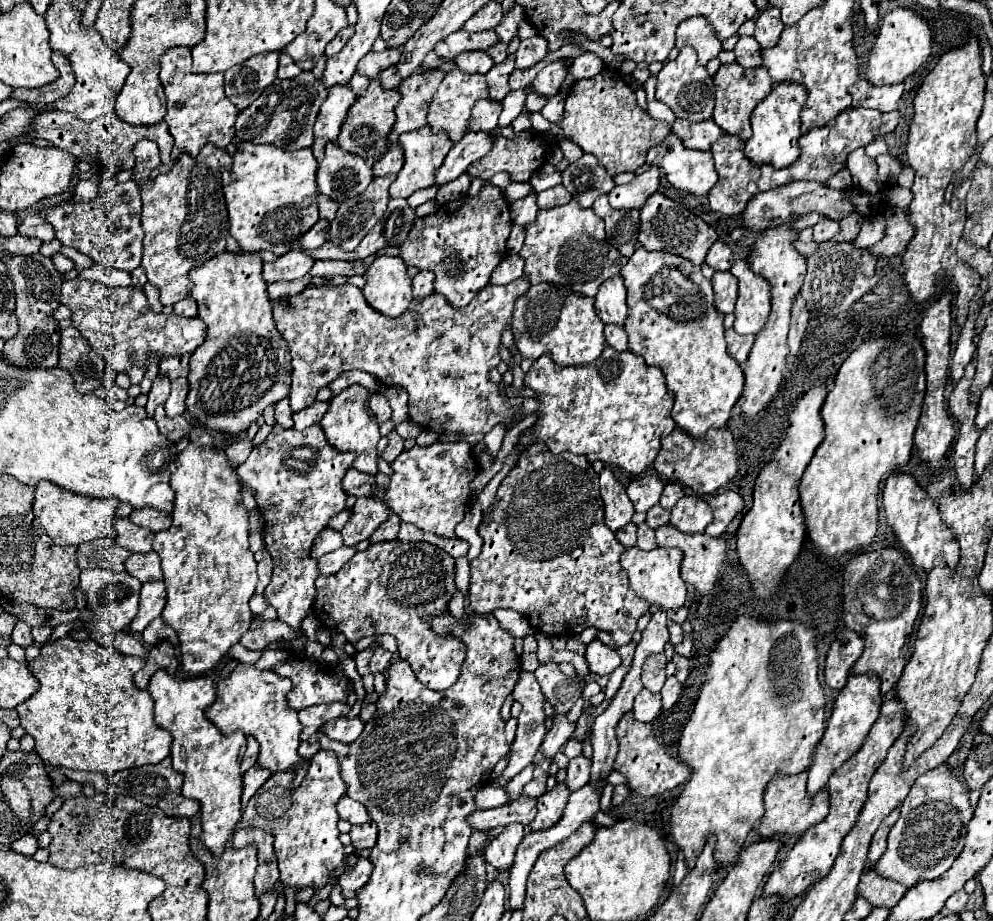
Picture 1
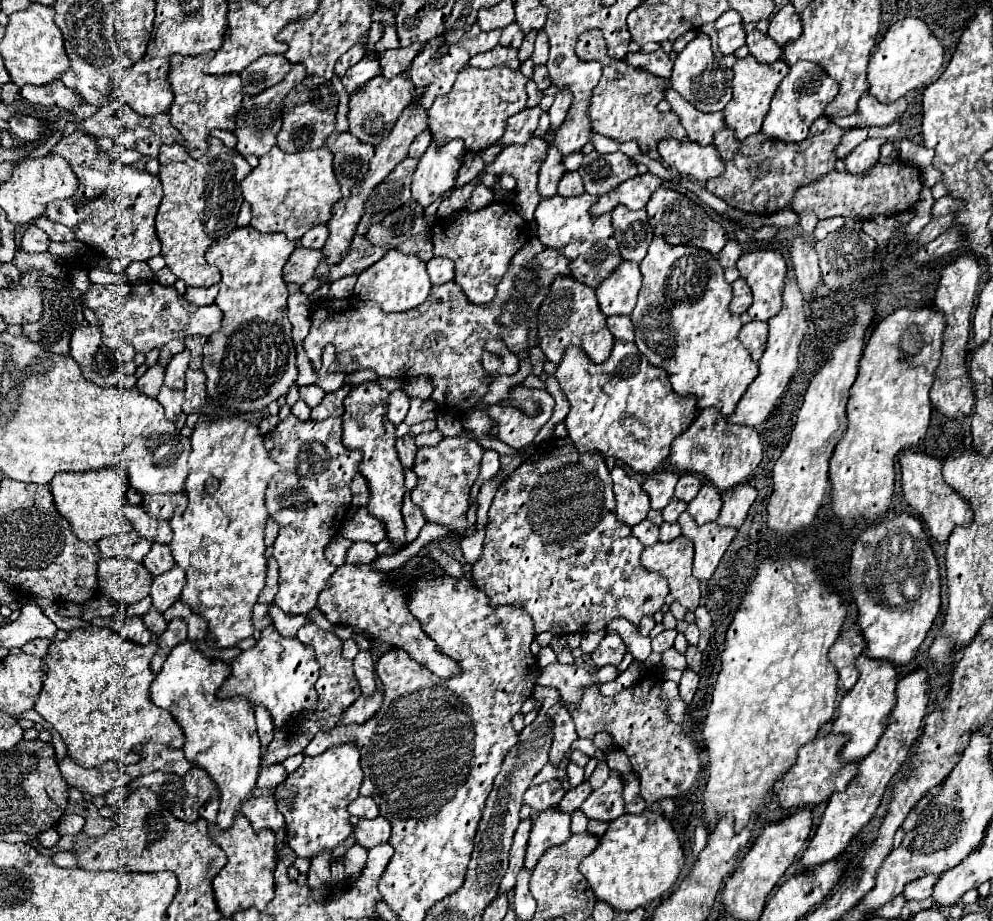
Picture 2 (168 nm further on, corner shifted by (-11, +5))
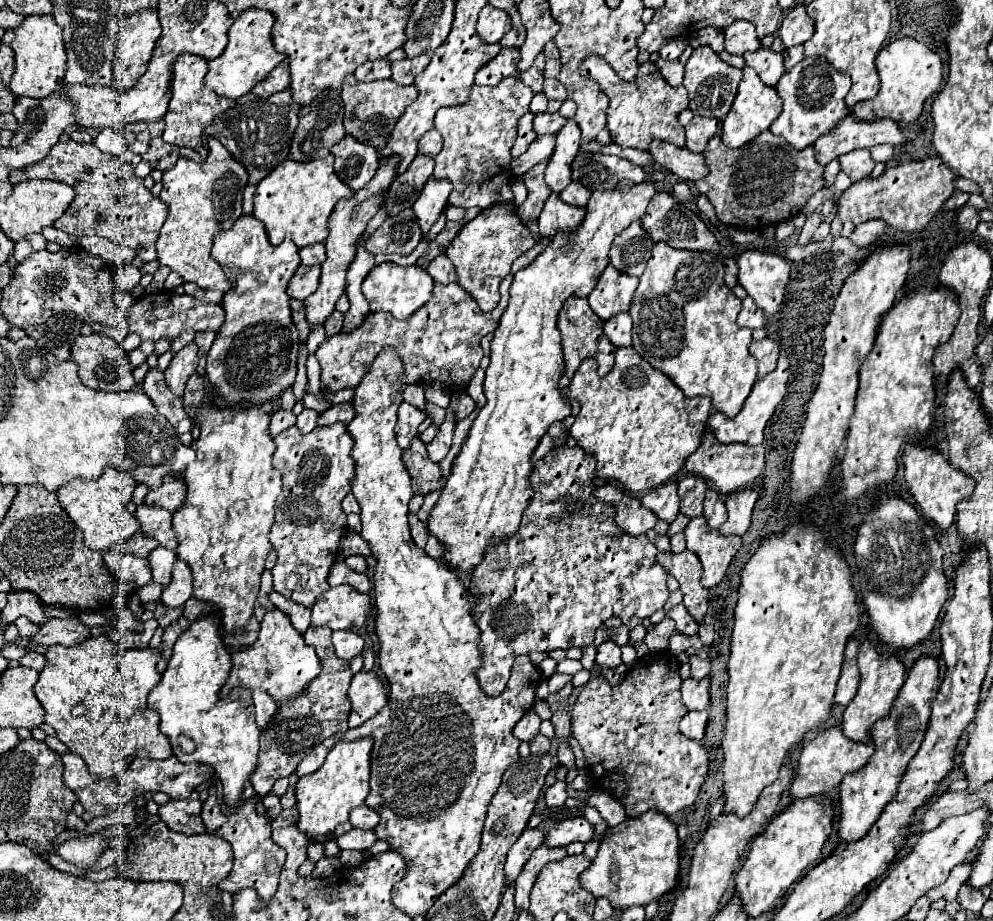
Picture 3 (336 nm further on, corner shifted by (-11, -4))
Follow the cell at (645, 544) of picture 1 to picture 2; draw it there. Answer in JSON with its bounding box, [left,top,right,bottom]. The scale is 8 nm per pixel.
[660,523,682,541]

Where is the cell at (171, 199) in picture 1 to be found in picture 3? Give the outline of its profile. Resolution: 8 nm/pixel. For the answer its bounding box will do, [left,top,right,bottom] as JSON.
[156,140,248,292]

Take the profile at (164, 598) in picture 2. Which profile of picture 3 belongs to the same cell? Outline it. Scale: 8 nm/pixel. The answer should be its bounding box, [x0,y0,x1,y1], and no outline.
[160,560,192,608]

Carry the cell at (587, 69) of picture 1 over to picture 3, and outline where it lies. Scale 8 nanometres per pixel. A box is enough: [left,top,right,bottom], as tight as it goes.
[656,60,684,86]

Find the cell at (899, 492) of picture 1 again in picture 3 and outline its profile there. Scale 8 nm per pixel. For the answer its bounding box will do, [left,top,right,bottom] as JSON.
[902,444,974,532]

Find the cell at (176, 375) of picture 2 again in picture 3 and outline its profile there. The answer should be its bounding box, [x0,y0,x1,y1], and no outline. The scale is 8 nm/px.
[164,344,198,396]

